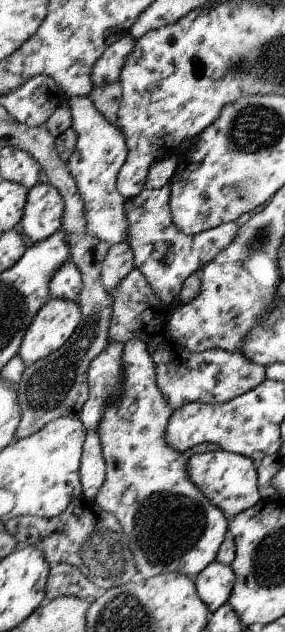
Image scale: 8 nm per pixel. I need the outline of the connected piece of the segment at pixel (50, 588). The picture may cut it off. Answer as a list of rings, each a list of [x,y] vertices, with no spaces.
[[[61,563],[49,569],[44,603],[47,604],[58,597],[90,598],[96,594],[98,587],[97,583],[92,583],[87,579],[78,567]]]

